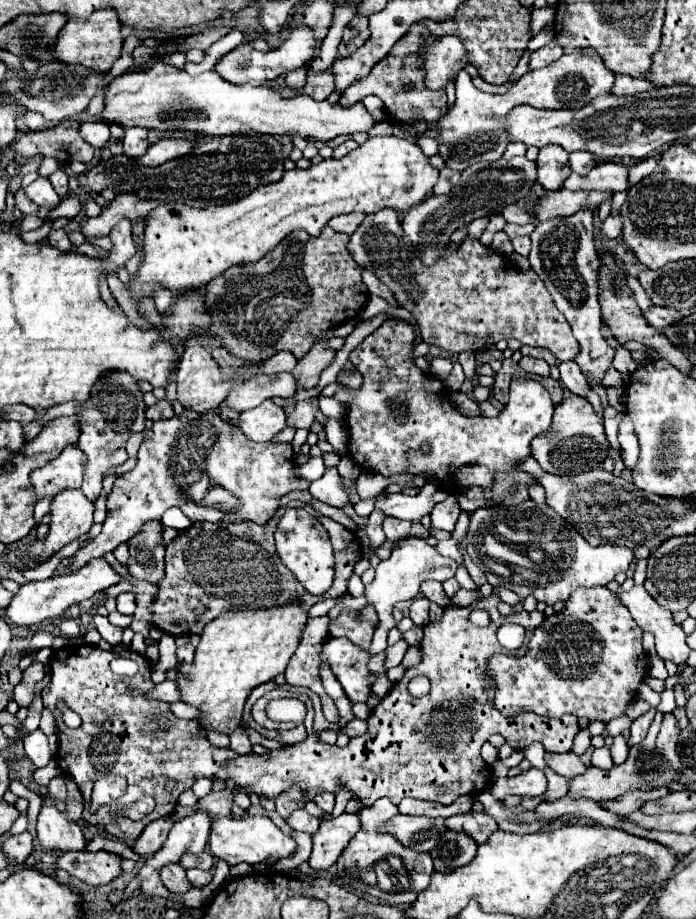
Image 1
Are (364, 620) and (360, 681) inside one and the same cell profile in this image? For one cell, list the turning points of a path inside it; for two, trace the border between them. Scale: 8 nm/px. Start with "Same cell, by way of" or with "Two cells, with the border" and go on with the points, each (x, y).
Two cells, with the border (330, 637), (348, 638), (348, 640), (351, 640), (355, 645), (365, 647), (365, 649), (369, 649)

